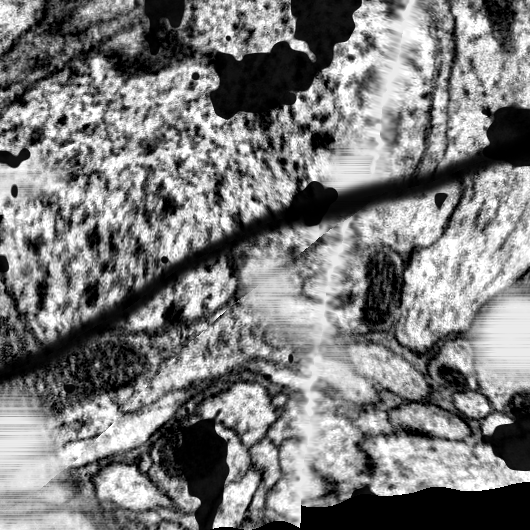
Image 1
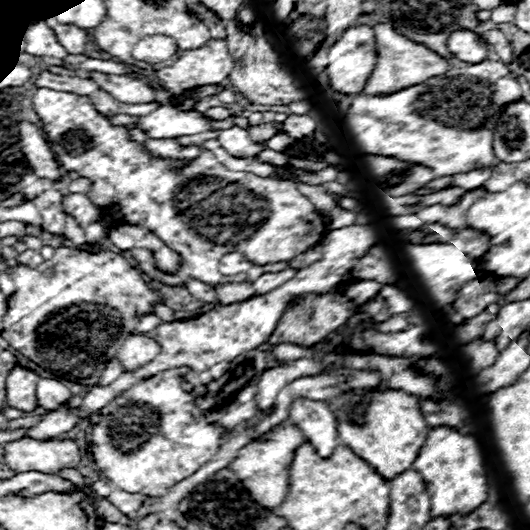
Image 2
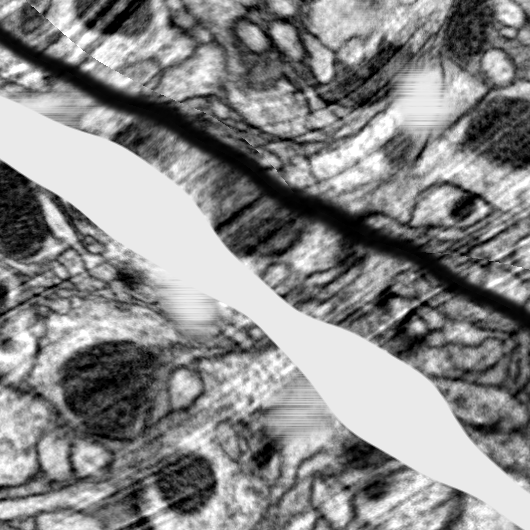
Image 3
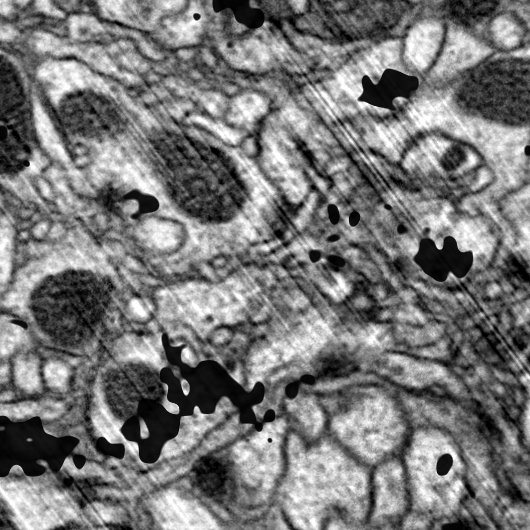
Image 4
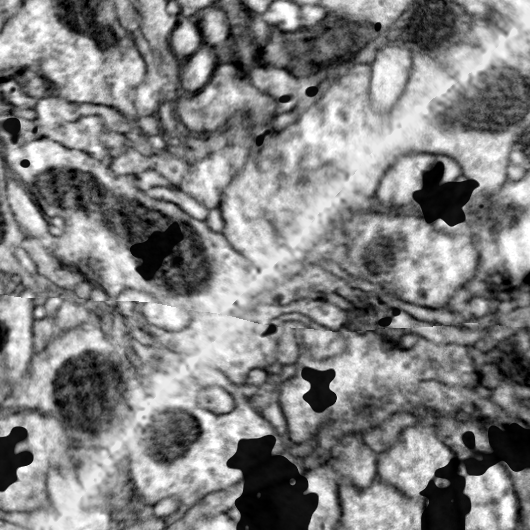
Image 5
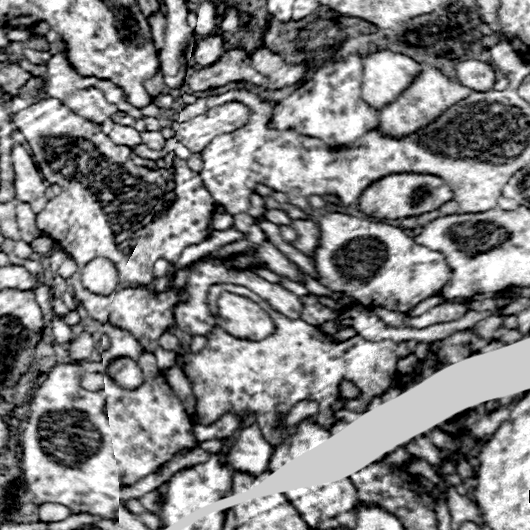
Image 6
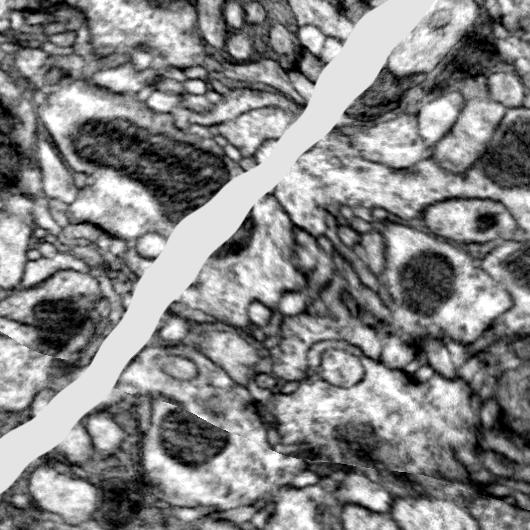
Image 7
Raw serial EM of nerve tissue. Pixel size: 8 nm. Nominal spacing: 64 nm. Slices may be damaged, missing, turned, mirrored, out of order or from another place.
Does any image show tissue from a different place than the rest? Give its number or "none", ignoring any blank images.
1

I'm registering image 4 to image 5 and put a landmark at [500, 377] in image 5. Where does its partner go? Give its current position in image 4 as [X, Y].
[474, 357]

